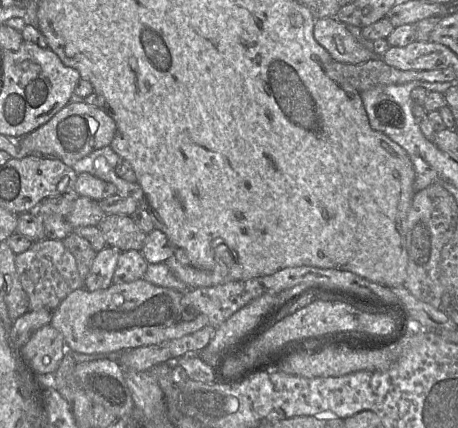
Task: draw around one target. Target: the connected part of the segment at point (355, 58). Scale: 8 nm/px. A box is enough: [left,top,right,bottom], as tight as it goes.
[313,17,381,65]

